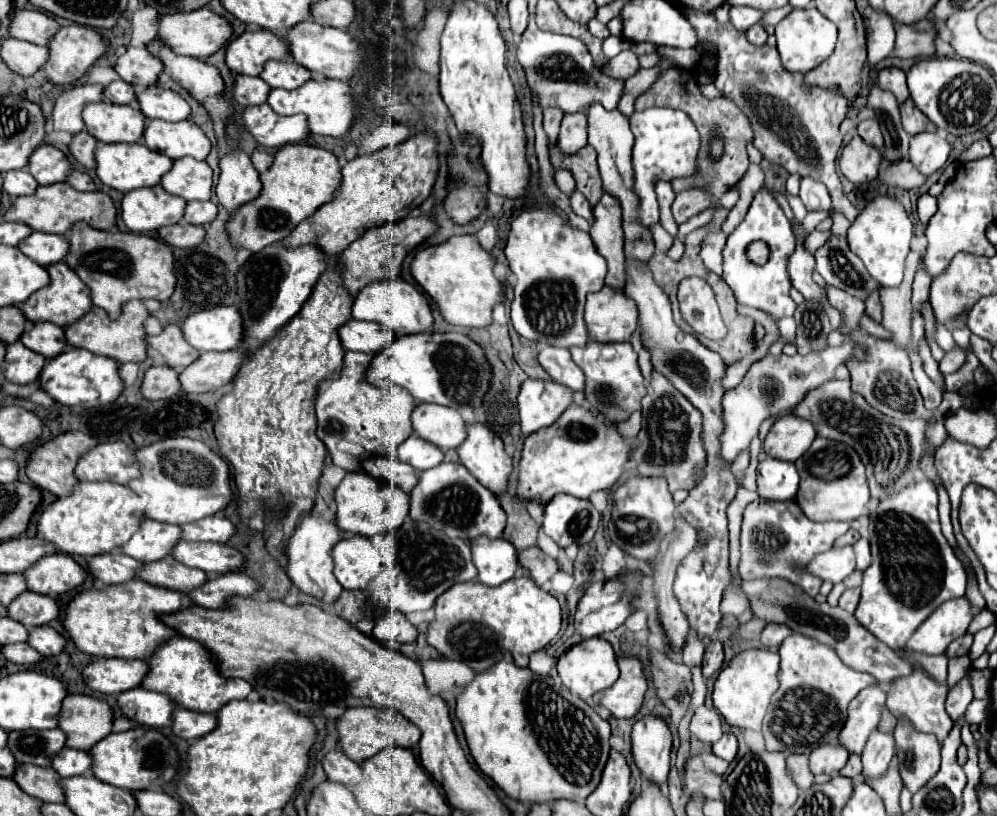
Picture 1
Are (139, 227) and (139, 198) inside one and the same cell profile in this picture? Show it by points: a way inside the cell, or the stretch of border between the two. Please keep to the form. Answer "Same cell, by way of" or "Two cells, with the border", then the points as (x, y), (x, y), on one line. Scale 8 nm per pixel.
Same cell, by way of (132, 202)

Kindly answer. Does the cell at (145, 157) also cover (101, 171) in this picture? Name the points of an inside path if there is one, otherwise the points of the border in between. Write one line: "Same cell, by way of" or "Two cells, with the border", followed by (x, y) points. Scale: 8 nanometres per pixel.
Same cell, by way of (108, 171)

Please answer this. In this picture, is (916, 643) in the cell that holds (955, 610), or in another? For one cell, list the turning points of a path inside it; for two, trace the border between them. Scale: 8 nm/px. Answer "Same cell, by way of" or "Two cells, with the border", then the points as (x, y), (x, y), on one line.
Same cell, by way of (937, 628)

